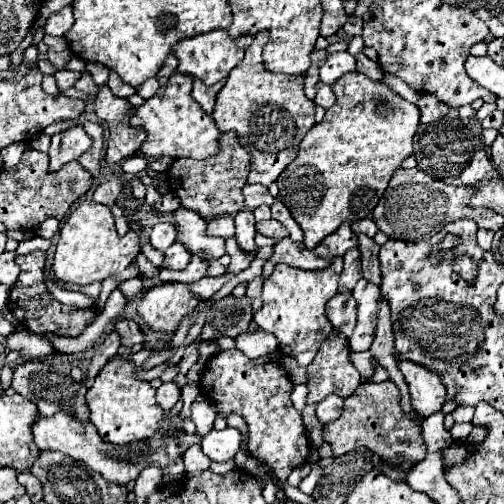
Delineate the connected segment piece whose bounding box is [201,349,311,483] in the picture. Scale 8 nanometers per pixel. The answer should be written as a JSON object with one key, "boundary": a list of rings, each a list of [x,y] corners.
{"boundary":[[[239,349],[221,351],[205,367],[201,389],[217,405],[221,415],[239,413],[247,421],[251,431],[251,439],[247,445],[249,453],[255,459],[265,461],[271,467],[273,475],[283,483],[295,467],[303,465],[309,459],[311,445],[301,413],[289,399],[293,383],[283,367],[277,363],[277,357],[279,353],[249,359]]]}

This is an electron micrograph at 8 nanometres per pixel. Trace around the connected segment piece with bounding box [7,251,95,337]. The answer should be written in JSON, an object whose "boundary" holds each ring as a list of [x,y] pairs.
{"boundary":[[[33,251],[21,257],[15,257],[15,263],[21,267],[21,273],[15,281],[15,285],[9,291],[9,311],[15,315],[15,319],[29,331],[33,333],[57,333],[57,335],[69,335],[77,337],[83,333],[83,329],[95,319],[93,309],[69,309],[67,313],[59,309],[59,301],[55,301],[49,295],[49,289],[43,279],[43,265],[45,265],[45,253],[43,251]]]}

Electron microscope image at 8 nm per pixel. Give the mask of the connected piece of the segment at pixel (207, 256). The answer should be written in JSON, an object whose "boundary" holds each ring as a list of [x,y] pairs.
{"boundary":[[[179,207],[177,209],[177,241],[187,247],[189,255],[201,255],[207,263],[225,255],[225,239],[207,235],[207,221],[201,215]]]}

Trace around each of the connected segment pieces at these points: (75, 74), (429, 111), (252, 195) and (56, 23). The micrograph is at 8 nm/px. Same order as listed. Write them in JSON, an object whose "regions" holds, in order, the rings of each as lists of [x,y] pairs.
{"regions":[[[[61,69],[55,73],[55,79],[57,79],[57,87],[59,89],[69,89],[73,87],[73,83],[81,77],[79,71],[69,71],[69,69]]],[[[421,95],[417,101],[417,107],[420,111],[420,122],[422,124],[434,123],[443,119],[449,111],[447,105],[443,105],[441,101],[437,101],[433,95]]],[[[245,185],[243,197],[245,197],[245,209],[249,211],[255,211],[259,205],[273,205],[275,201],[269,189],[263,185]]],[[[63,7],[57,13],[51,13],[45,21],[45,33],[47,35],[65,35],[73,25],[73,13],[71,7]]]]}

